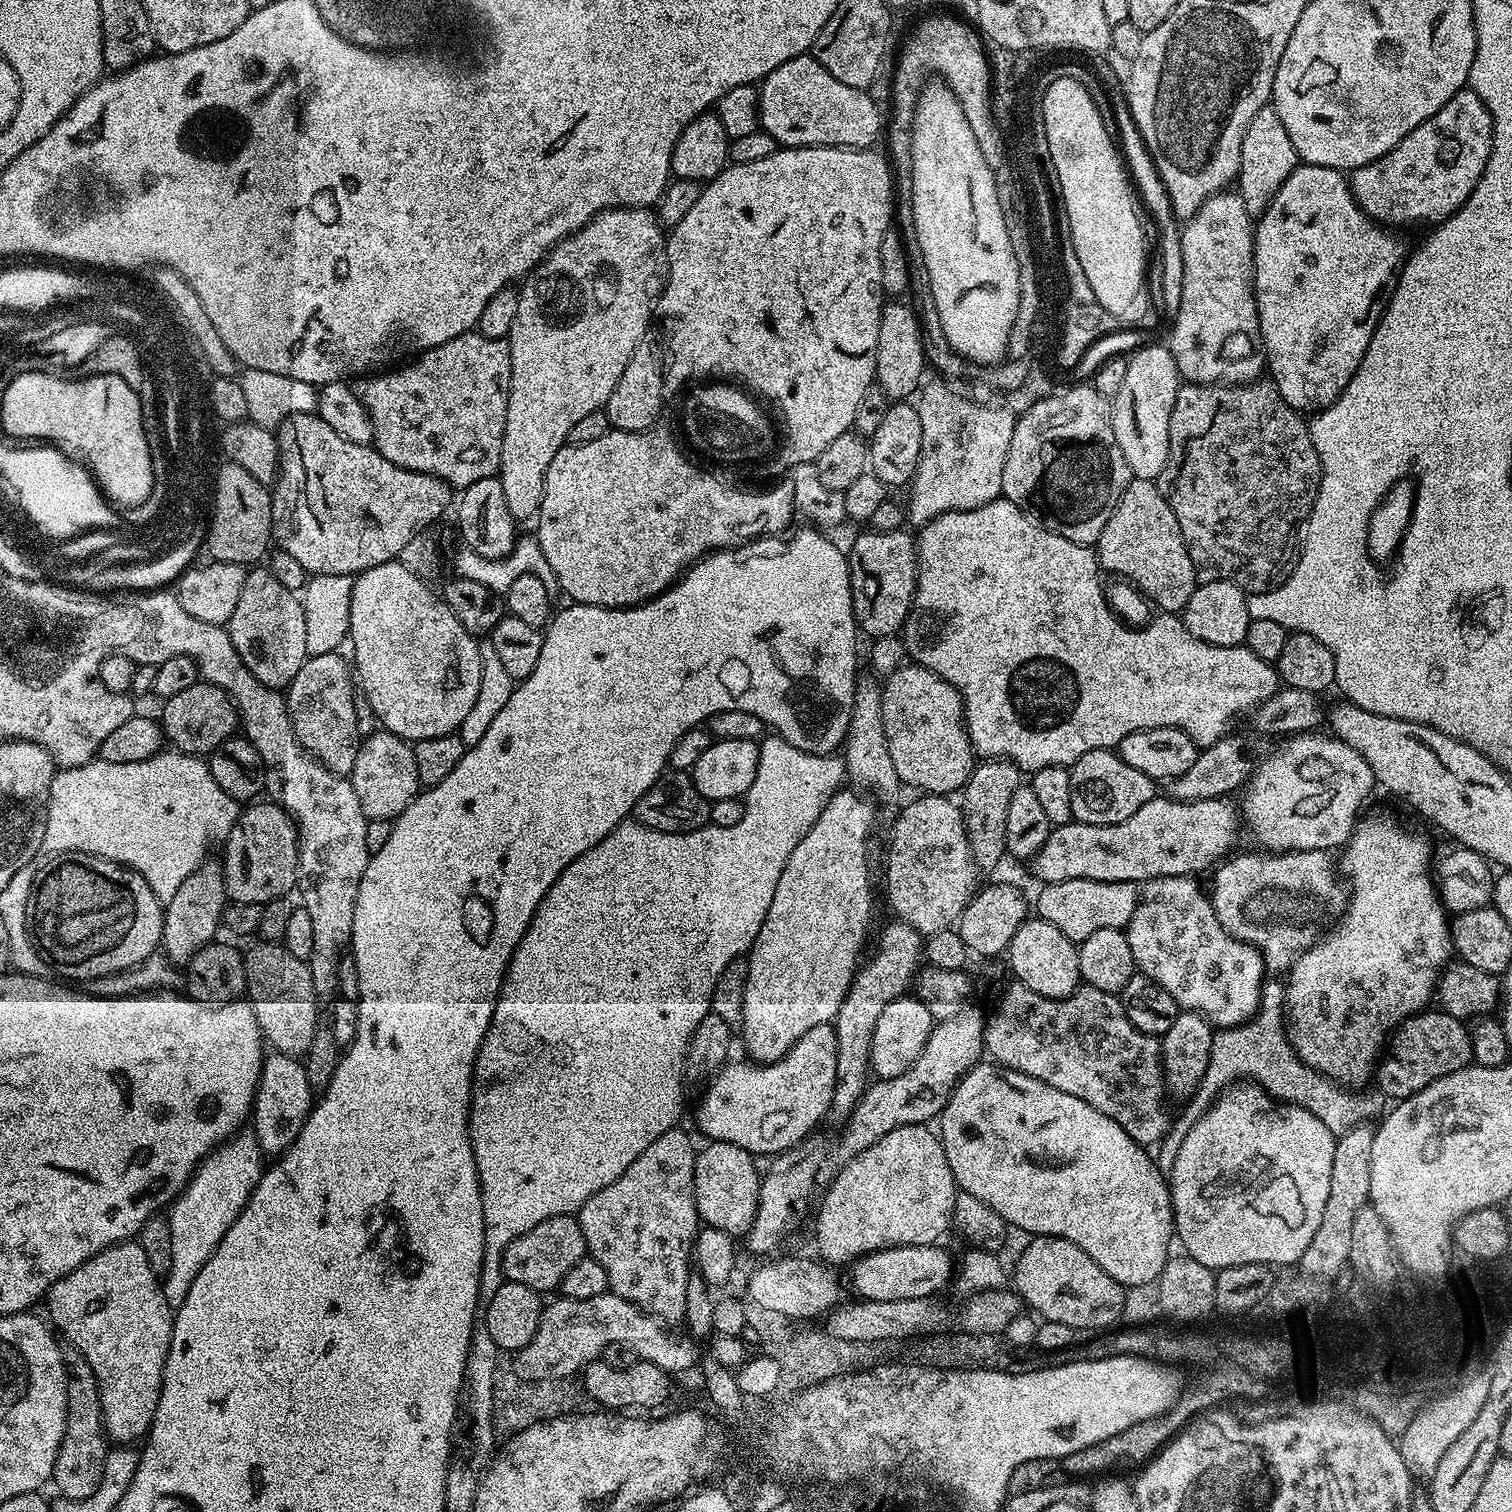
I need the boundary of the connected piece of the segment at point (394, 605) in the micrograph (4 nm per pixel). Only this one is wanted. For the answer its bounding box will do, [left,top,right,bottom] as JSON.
[348,559,482,742]

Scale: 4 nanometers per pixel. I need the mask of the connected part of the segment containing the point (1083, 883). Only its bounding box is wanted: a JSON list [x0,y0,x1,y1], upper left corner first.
[1034,878,1140,944]

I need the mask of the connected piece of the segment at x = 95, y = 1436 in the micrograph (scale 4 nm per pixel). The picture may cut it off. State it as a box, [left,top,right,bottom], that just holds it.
[51,1350,110,1500]

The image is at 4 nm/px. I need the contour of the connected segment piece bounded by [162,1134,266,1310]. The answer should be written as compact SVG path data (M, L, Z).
M237 1134L209 1152L208 1157L196 1167L192 1179L176 1197L167 1213L171 1257L170 1270L163 1277L162 1287L166 1302L174 1310L180 1308L182 1302L186 1302L186 1294L190 1294L190 1286L194 1286L198 1270L206 1266L210 1254L214 1254L218 1242L222 1242L226 1230L234 1226L238 1214L242 1214L265 1171L266 1160L255 1135L244 1135Z

